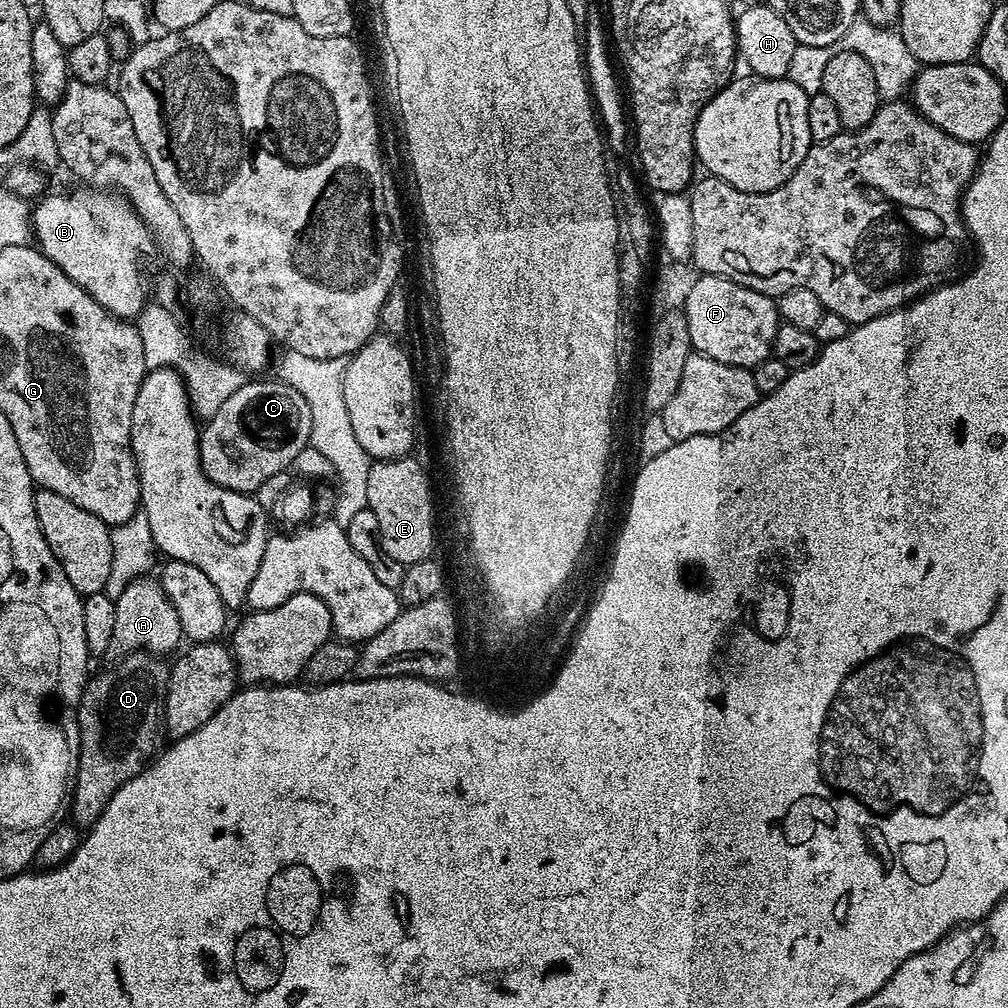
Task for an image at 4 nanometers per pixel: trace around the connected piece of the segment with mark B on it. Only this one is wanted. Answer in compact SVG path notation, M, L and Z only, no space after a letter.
M88 186L77 189L69 196L45 195L36 205L41 204L31 209L35 243L54 266L78 282L111 316L131 321L150 300L150 276L148 280L144 263L157 251L152 231L123 196Z

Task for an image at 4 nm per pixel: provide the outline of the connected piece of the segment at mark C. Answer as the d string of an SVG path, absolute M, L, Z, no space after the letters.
M264 378L253 379L256 380L253 384L252 381L245 382L241 388L234 390L234 394L230 394L230 398L226 398L226 402L222 402L222 406L218 406L218 410L203 425L200 433L200 461L202 462L202 470L218 486L229 488L235 492L255 494L268 478L273 478L274 474L291 469L298 452L307 447L312 439L312 419L310 418L310 406L306 406L306 398L302 398L302 394L298 394L298 390L280 383L275 378L269 378L269 380L260 379Z

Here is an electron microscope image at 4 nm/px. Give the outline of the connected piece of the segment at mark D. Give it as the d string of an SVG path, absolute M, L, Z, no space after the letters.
M132 652L113 668L100 672L87 681L80 704L76 707L76 721L80 727L80 756L76 760L74 783L70 788L71 823L87 830L100 817L102 810L118 794L120 787L130 778L147 768L161 747L160 735L165 735L164 703L168 689L169 665L163 664L159 655L150 652Z

